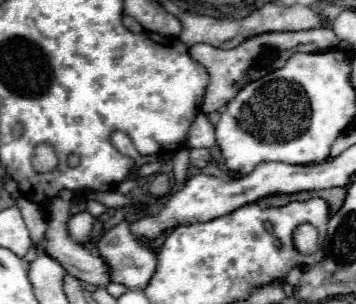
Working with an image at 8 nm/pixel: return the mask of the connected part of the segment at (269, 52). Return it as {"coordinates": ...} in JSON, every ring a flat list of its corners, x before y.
{"coordinates":[[315,27,315,29,307,29,307,31,293,31,293,33,263,33,263,35,255,35,249,37,247,41,243,41,239,47,235,49,217,49,213,45,207,43,197,43,189,49,189,55,197,61,203,63,203,67,207,67,209,73,209,85,205,91,205,99,203,99,203,113,213,113,219,107,223,107,225,103,229,103,235,93,239,89,243,89,247,83,261,79,263,75,271,73,271,69,279,69,285,65,285,61,297,51,297,45,307,45,307,43,315,43,315,51,327,51,333,49,333,29,329,27]]}

